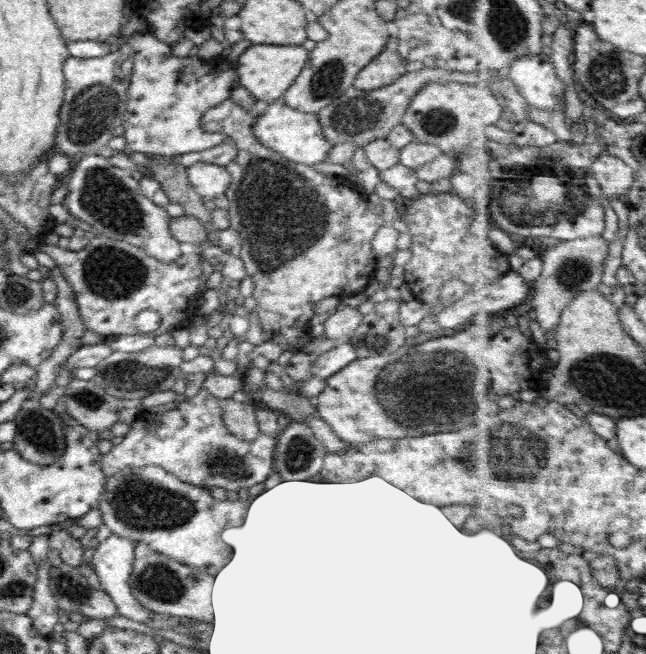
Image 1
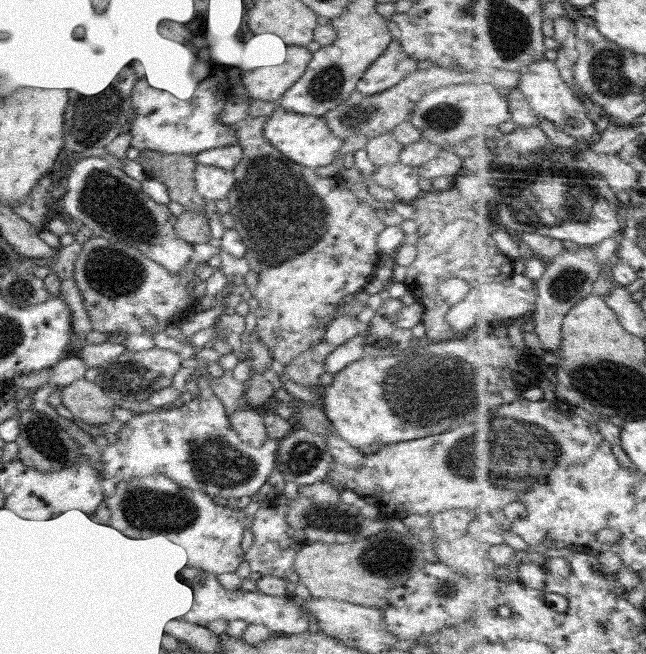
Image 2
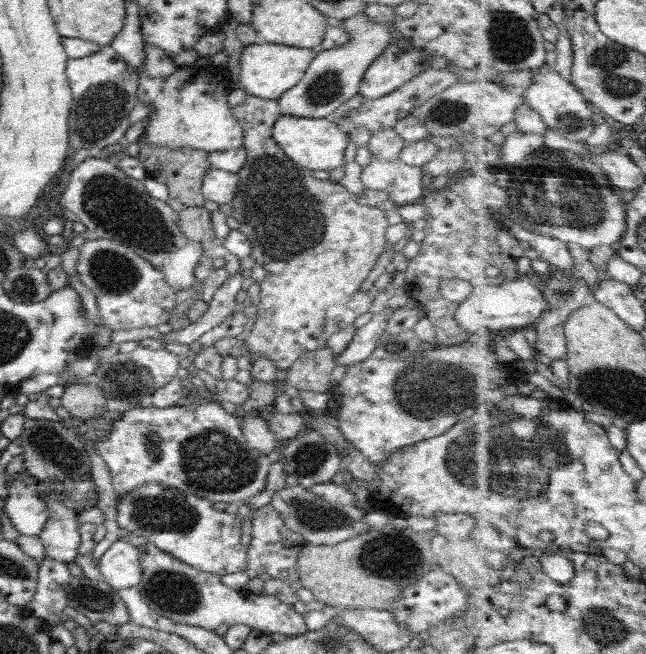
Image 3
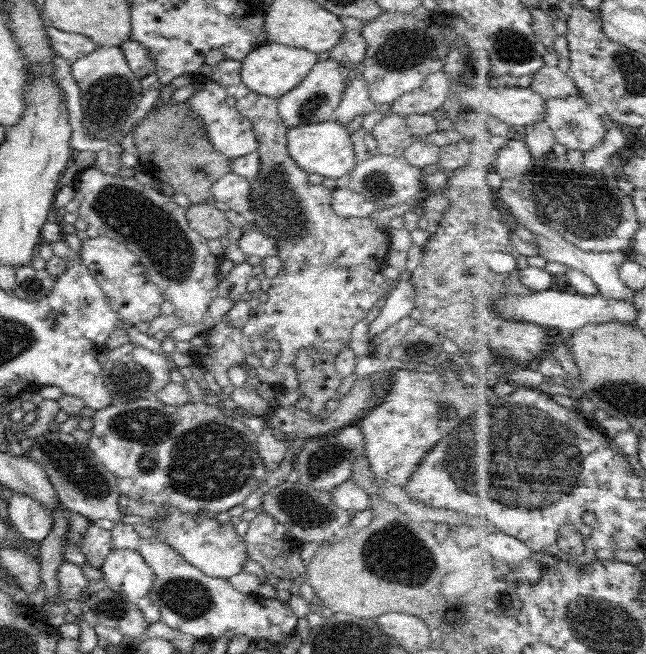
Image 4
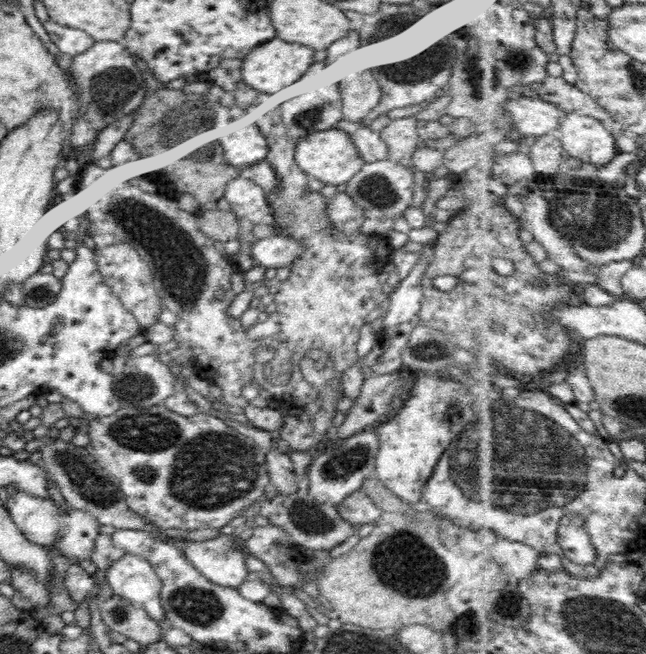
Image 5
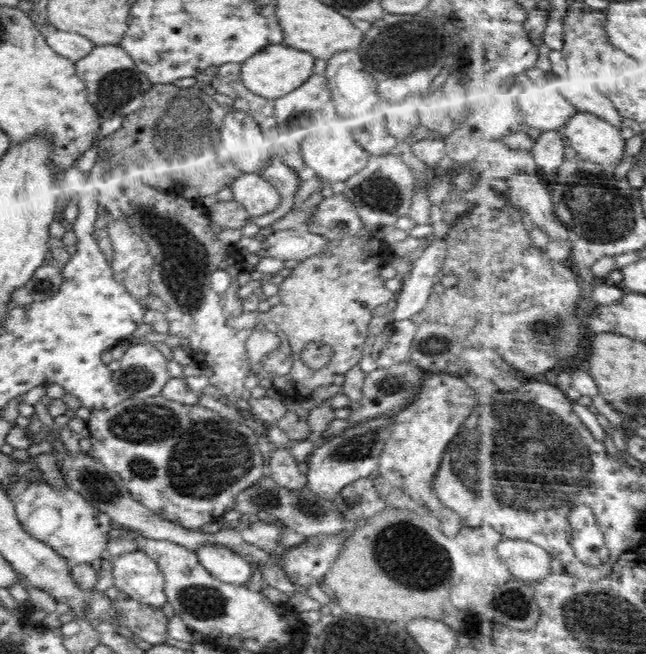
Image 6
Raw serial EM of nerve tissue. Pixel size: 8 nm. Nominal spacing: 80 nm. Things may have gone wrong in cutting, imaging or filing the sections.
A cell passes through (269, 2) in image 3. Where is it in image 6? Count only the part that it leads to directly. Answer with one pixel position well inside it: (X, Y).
(307, 25)

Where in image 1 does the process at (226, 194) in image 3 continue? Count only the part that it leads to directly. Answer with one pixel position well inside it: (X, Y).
(209, 180)

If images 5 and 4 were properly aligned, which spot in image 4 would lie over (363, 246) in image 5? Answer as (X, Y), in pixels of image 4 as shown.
(362, 244)

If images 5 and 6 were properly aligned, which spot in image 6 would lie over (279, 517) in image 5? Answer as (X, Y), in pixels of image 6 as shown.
(277, 506)

